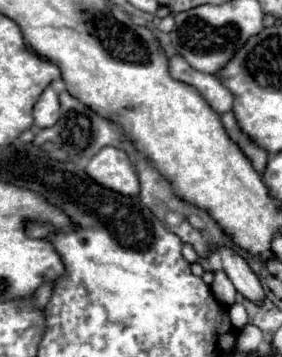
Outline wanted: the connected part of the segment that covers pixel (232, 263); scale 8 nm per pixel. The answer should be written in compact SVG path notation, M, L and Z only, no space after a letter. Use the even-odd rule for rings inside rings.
M220 246L218 254L222 256L222 268L236 286L236 290L252 302L262 302L264 300L262 284L254 274L254 270L248 266L248 262L230 246Z

